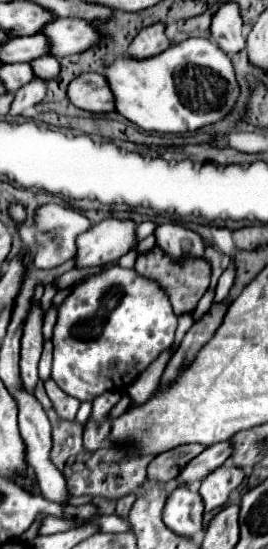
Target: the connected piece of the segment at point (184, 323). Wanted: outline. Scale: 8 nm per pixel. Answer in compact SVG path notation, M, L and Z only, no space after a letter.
M183 315L183 317L179 317L179 327L177 327L177 335L175 335L175 343L173 343L173 353L177 351L177 347L179 347L179 343L181 343L181 339L185 337L185 333L189 331L189 327L193 325L193 319L191 319L191 315Z

